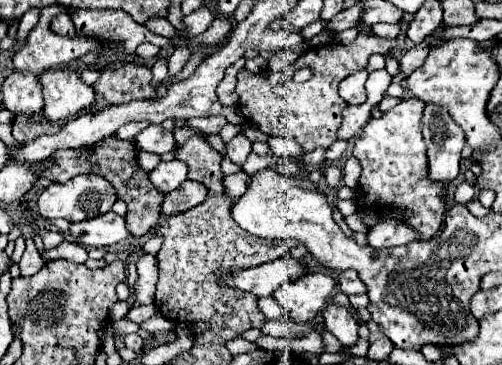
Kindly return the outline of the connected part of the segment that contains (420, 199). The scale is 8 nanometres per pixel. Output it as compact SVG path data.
M411 97L403 99L397 107L383 113L379 119L369 119L361 135L355 139L353 155L363 165L359 179L359 185L367 197L363 207L375 209L379 205L387 205L393 209L407 209L411 215L405 219L405 223L421 231L421 239L431 239L441 229L445 199L441 197L443 183L421 183L427 177L427 157L421 135L423 109L425 103Z

